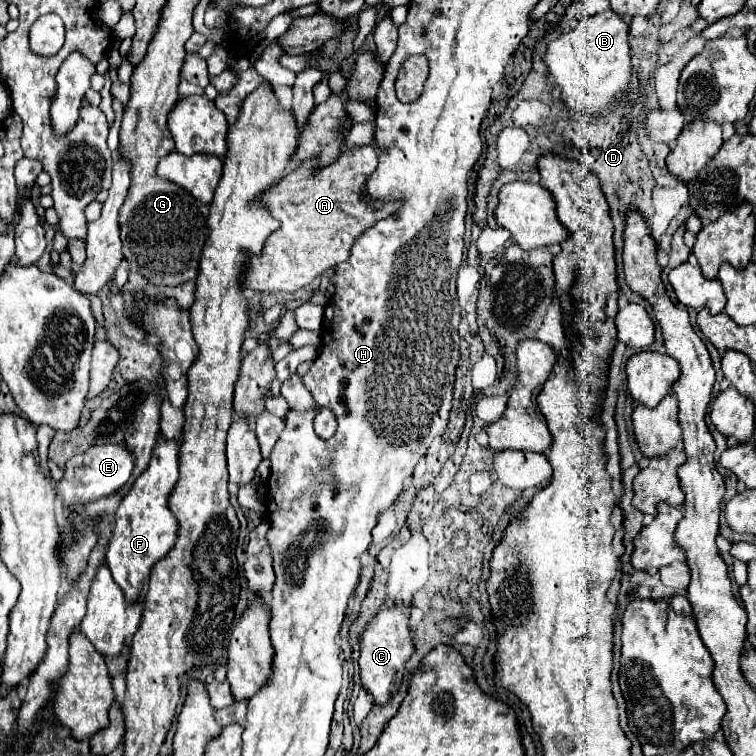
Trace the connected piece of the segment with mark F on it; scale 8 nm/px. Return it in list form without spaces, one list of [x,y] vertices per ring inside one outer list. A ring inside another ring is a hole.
[[[159,436],[157,446],[153,448],[149,468],[135,480],[131,490],[121,500],[115,514],[113,538],[107,546],[107,568],[113,574],[113,580],[121,586],[127,602],[139,602],[145,592],[145,580],[149,578],[153,566],[163,560],[173,544],[177,542],[177,520],[167,508],[167,500],[179,480],[179,448],[173,440]]]

